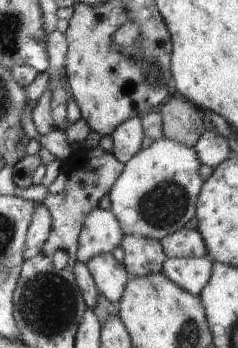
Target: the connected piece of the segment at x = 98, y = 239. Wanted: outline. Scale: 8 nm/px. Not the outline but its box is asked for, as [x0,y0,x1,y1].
[77,209,123,265]

